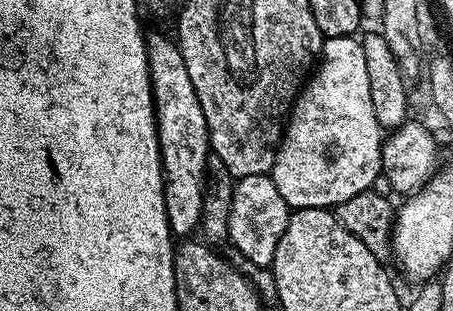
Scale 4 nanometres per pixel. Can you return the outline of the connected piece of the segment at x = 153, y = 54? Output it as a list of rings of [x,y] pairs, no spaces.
[[[146,35],[146,56],[150,70],[150,88],[154,94],[154,117],[158,121],[158,148],[162,158],[162,178],[164,179],[164,209],[168,217],[170,234],[174,237],[190,237],[200,227],[200,213],[204,209],[204,189],[206,188],[206,162],[210,160],[210,134],[208,121],[204,121],[204,109],[200,109],[200,97],[192,89],[192,77],[188,77],[188,65],[180,53],[177,42],[164,35]]]

